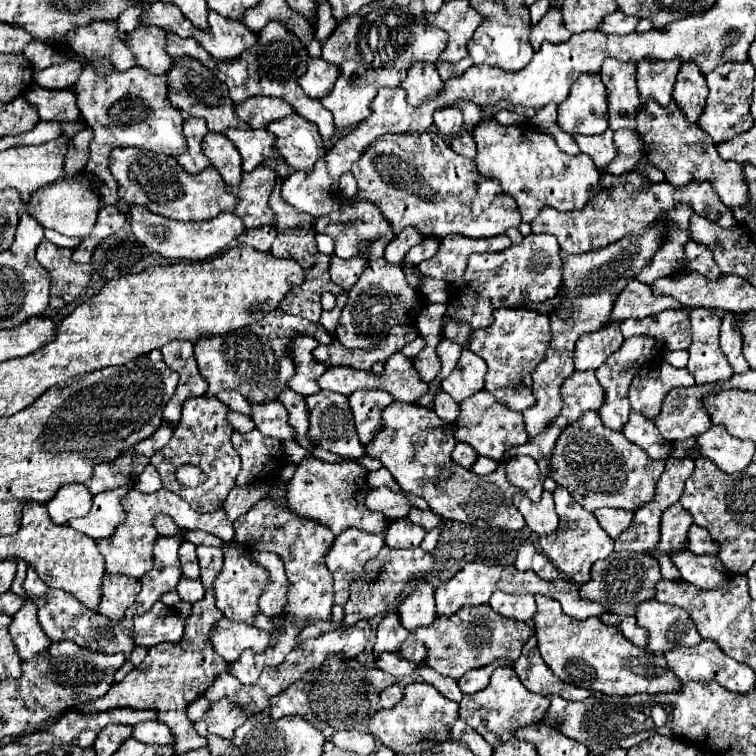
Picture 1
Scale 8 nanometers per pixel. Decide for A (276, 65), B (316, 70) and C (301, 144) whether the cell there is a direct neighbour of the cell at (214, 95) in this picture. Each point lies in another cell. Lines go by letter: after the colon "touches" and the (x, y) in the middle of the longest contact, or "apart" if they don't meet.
A: touches (212, 73)
B: apart
C: apart

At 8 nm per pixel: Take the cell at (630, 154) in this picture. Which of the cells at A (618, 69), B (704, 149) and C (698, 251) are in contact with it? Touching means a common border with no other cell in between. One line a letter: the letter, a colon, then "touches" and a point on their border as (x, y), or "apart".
A: touches (624, 128)
B: touches (641, 142)
C: apart

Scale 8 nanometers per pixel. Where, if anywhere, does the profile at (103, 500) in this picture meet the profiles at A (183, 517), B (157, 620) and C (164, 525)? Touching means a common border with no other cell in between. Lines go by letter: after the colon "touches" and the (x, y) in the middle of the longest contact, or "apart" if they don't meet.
A: touches (123, 519)
B: apart
C: apart

